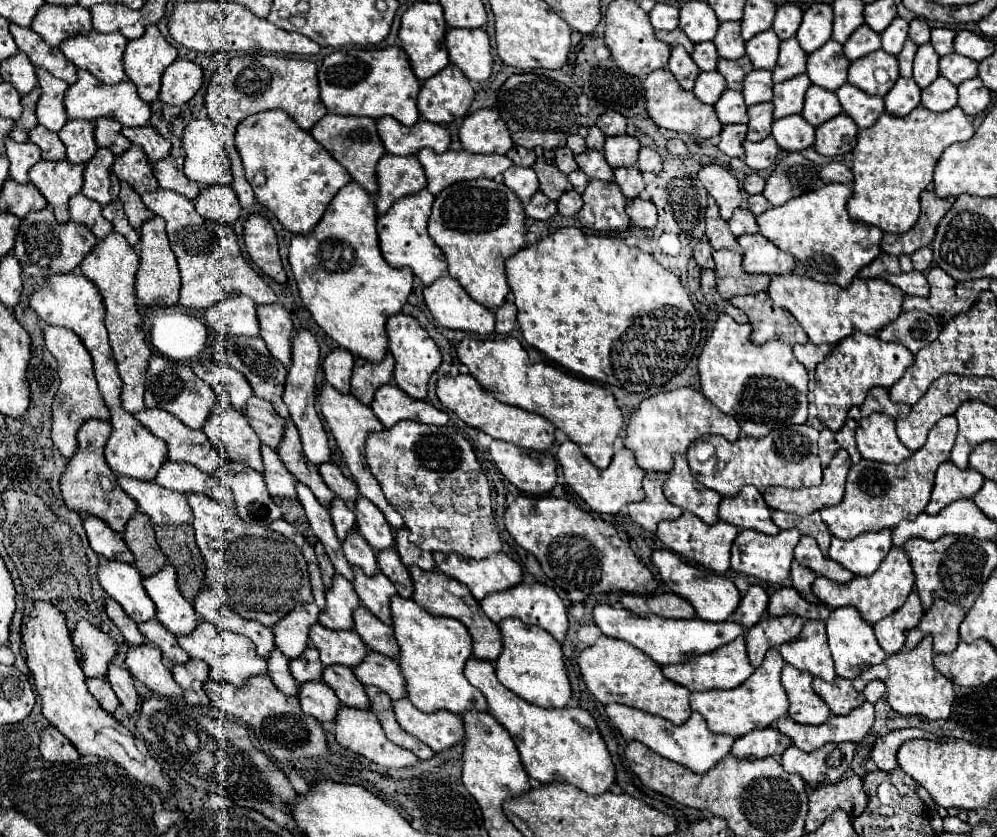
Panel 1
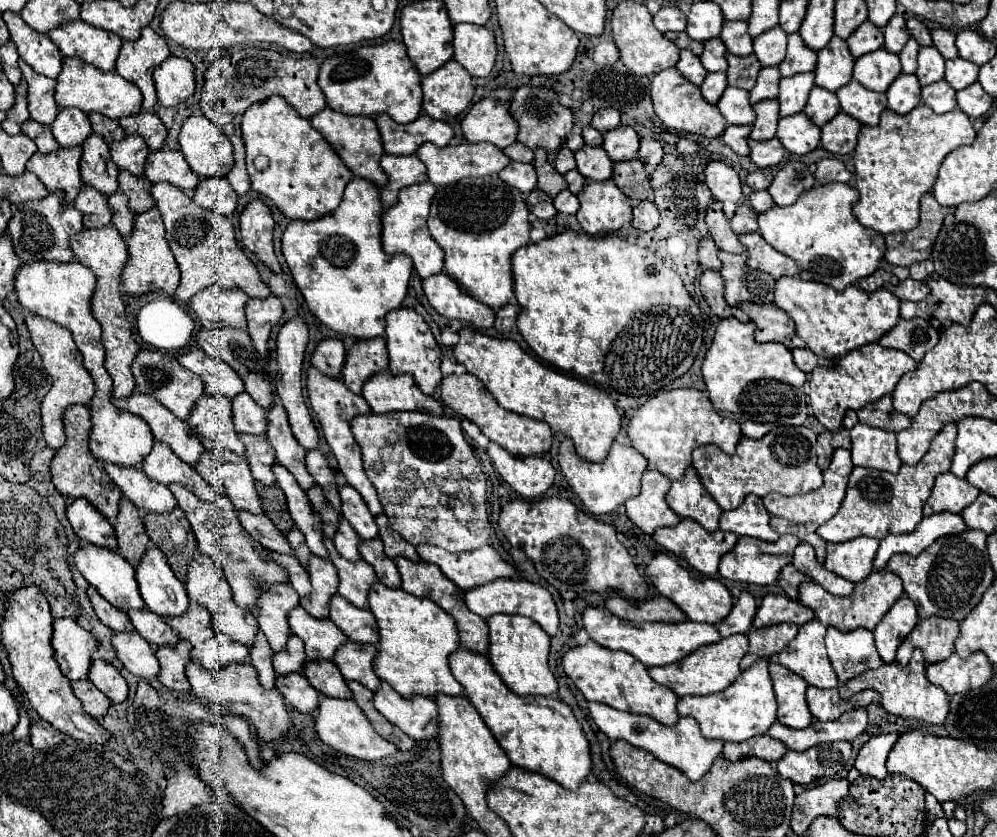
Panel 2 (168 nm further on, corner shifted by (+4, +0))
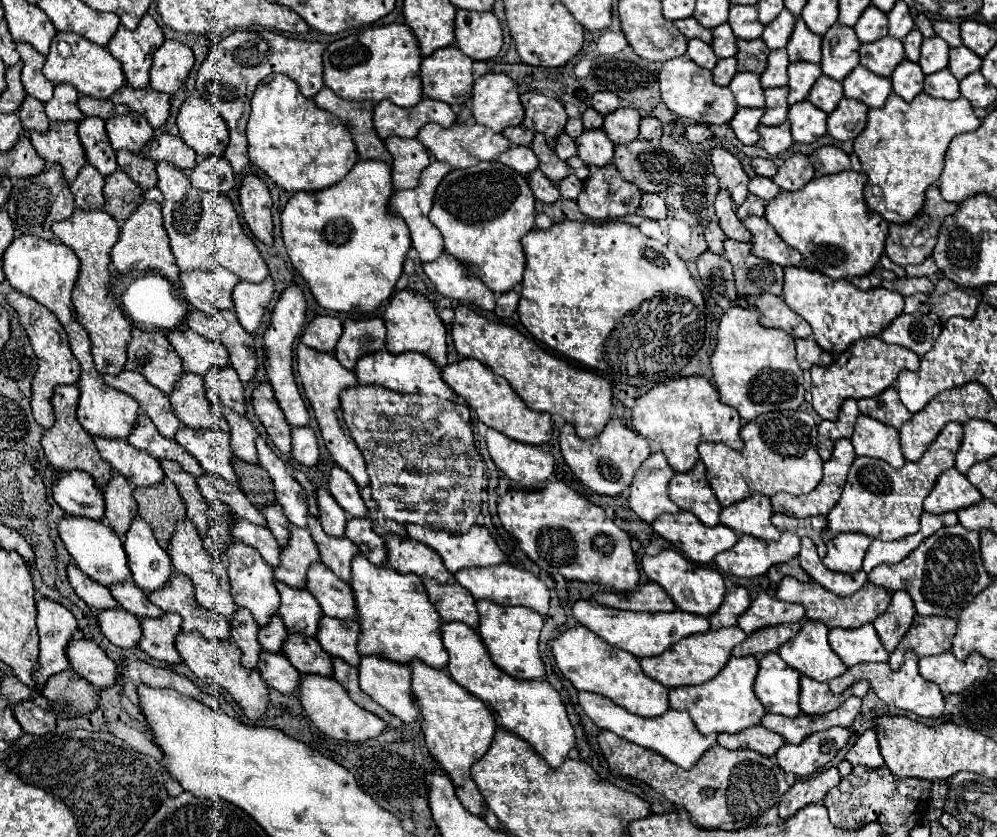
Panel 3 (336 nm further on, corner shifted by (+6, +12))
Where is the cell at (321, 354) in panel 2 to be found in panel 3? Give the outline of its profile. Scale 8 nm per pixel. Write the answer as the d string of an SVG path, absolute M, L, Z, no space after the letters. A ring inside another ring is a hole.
M325 315L325 317L315 317L307 325L301 341L321 353L333 353L337 341L341 339L341 333L343 333L341 321L337 317Z

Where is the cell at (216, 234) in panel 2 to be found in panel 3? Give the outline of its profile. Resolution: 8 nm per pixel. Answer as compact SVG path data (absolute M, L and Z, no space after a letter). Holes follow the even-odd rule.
M165 161L157 163L157 177L157 187L165 197L163 225L181 271L211 271L213 267L223 267L235 273L241 281L251 283L261 283L269 275L263 257L251 237L245 235L227 195L195 189L181 169Z

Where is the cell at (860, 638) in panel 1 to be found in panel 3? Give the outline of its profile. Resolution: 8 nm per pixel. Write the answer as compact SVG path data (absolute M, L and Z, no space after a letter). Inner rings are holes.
M865 623L857 629L829 629L829 643L839 659L853 667L863 661L887 661L889 653L883 649L873 623Z

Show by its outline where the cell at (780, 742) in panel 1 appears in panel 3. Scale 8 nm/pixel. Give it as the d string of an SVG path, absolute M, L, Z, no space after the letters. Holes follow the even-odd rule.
M753 725L747 727L735 735L729 733L719 733L717 743L727 747L727 749L739 749L739 747L749 747L761 755L775 755L779 747L783 747L783 737L765 729L763 725Z

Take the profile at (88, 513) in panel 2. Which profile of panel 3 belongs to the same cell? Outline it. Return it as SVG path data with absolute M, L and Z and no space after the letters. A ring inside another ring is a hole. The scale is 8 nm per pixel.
M69 471L53 485L53 499L67 515L101 521L105 515L103 493L83 471Z

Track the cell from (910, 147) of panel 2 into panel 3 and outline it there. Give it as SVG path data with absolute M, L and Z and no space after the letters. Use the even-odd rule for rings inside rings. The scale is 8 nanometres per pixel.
M891 93L881 109L869 109L867 125L853 141L853 151L867 175L867 187L863 189L867 207L889 223L901 225L911 221L923 207L925 189L939 181L943 157L951 139L959 133L975 131L979 125L981 121L975 117L973 107L965 97L945 101L919 93L907 103Z

